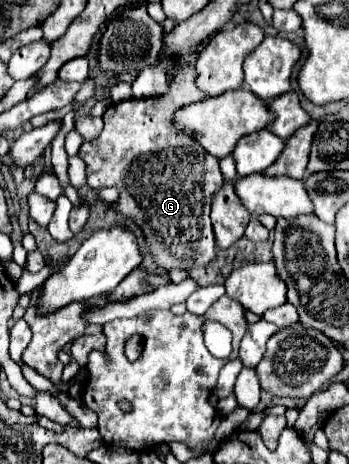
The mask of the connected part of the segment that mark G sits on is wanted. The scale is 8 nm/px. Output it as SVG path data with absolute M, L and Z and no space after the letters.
M183 68L163 98L131 98L111 104L103 114L105 128L99 138L93 142L83 142L79 150L79 158L83 158L87 164L87 184L115 186L119 190L119 200L109 204L111 212L135 222L141 228L147 250L153 254L155 264L163 270L189 270L195 266L207 266L217 258L209 212L213 194L225 184L225 178L219 170L219 160L209 156L209 152L205 152L193 138L173 128L173 112L177 108L205 98L205 94L193 84L193 78L193 70Z

